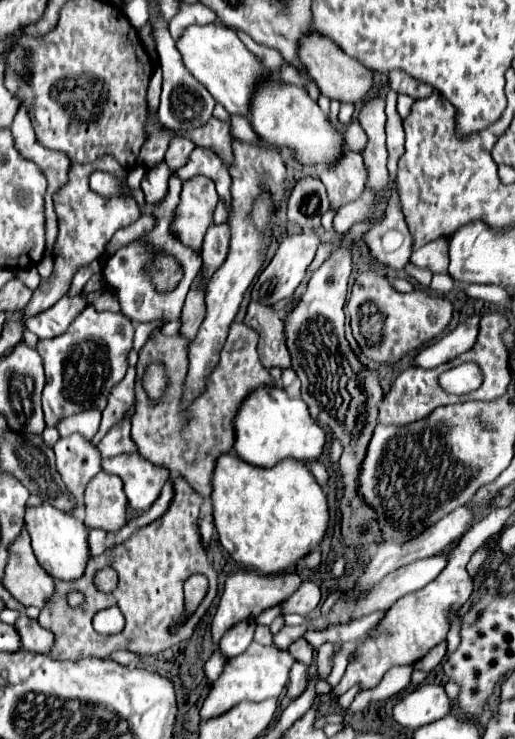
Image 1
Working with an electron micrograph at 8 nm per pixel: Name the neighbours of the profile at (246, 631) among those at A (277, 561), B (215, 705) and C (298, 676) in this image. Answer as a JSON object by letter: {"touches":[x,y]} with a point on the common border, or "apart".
{"A":"apart","B":{"touches":[242,652]},"C":"apart"}

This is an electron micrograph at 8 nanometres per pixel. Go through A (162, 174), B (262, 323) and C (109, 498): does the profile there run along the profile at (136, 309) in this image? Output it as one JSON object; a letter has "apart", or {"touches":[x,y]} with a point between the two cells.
{"A":{"touches":[165,195]},"B":"apart","C":"apart"}

